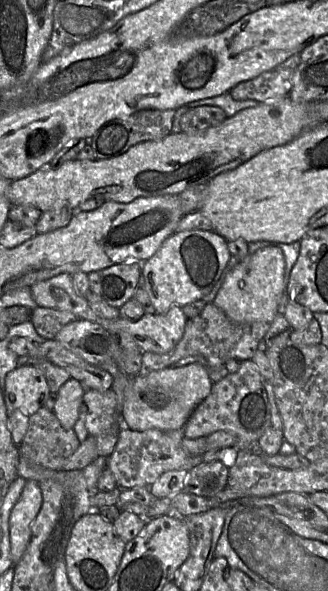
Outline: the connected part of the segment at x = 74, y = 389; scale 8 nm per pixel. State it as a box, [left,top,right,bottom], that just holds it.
[53,377,85,429]

